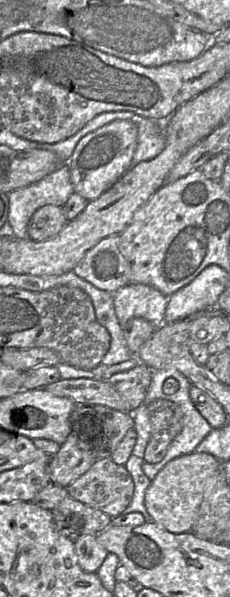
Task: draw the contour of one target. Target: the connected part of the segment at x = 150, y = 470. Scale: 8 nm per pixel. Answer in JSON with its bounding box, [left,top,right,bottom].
[142,399,213,481]

